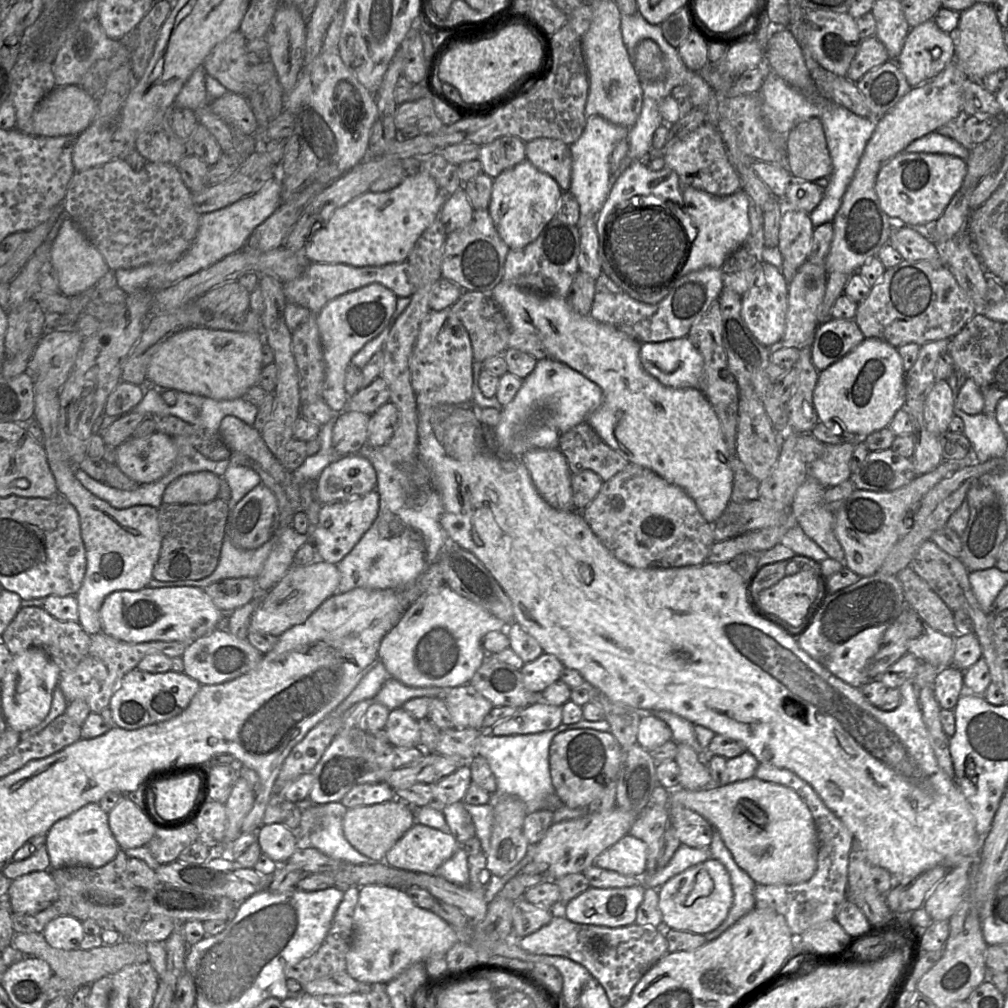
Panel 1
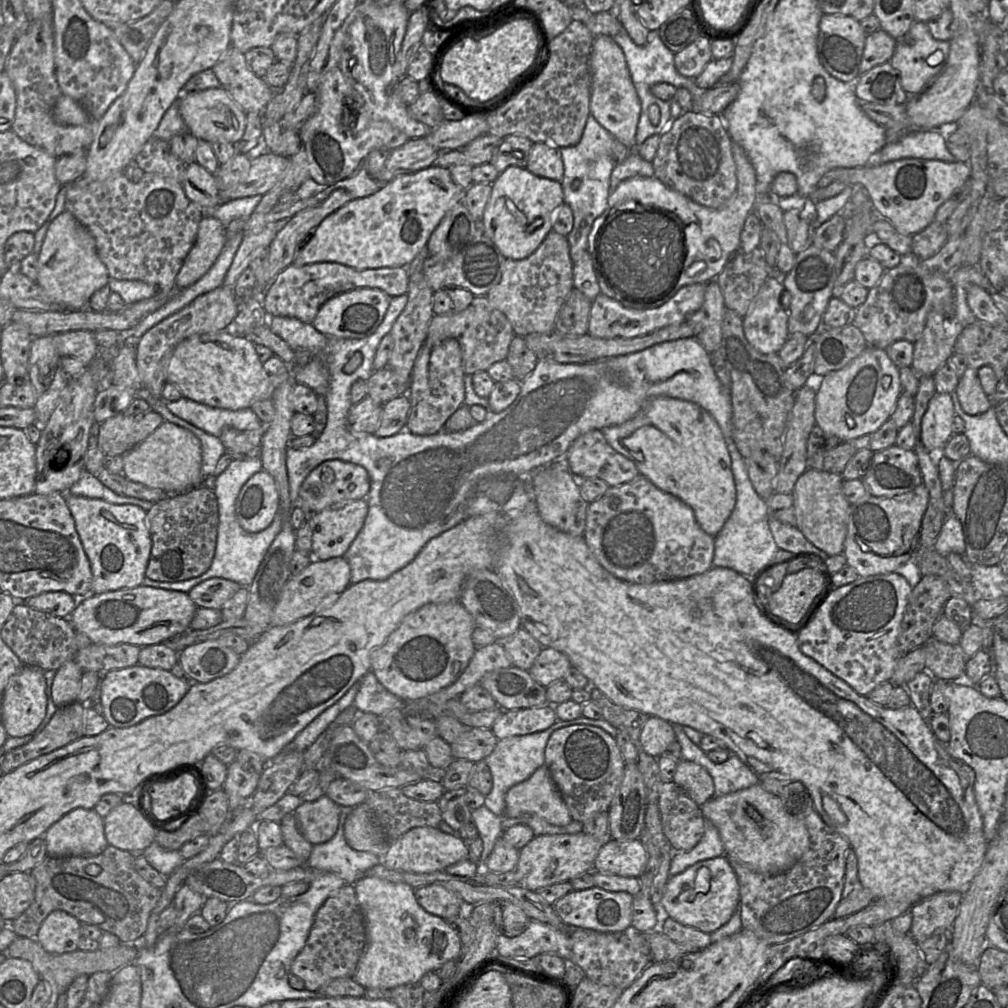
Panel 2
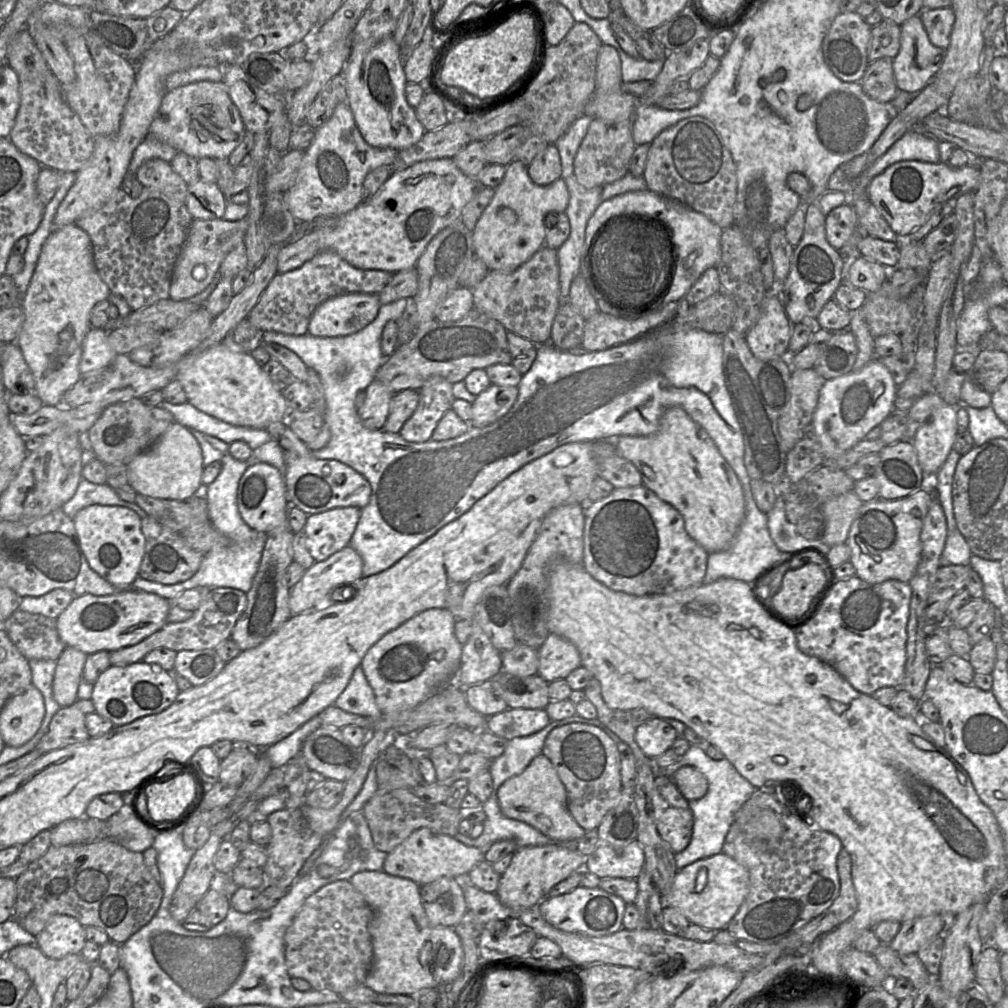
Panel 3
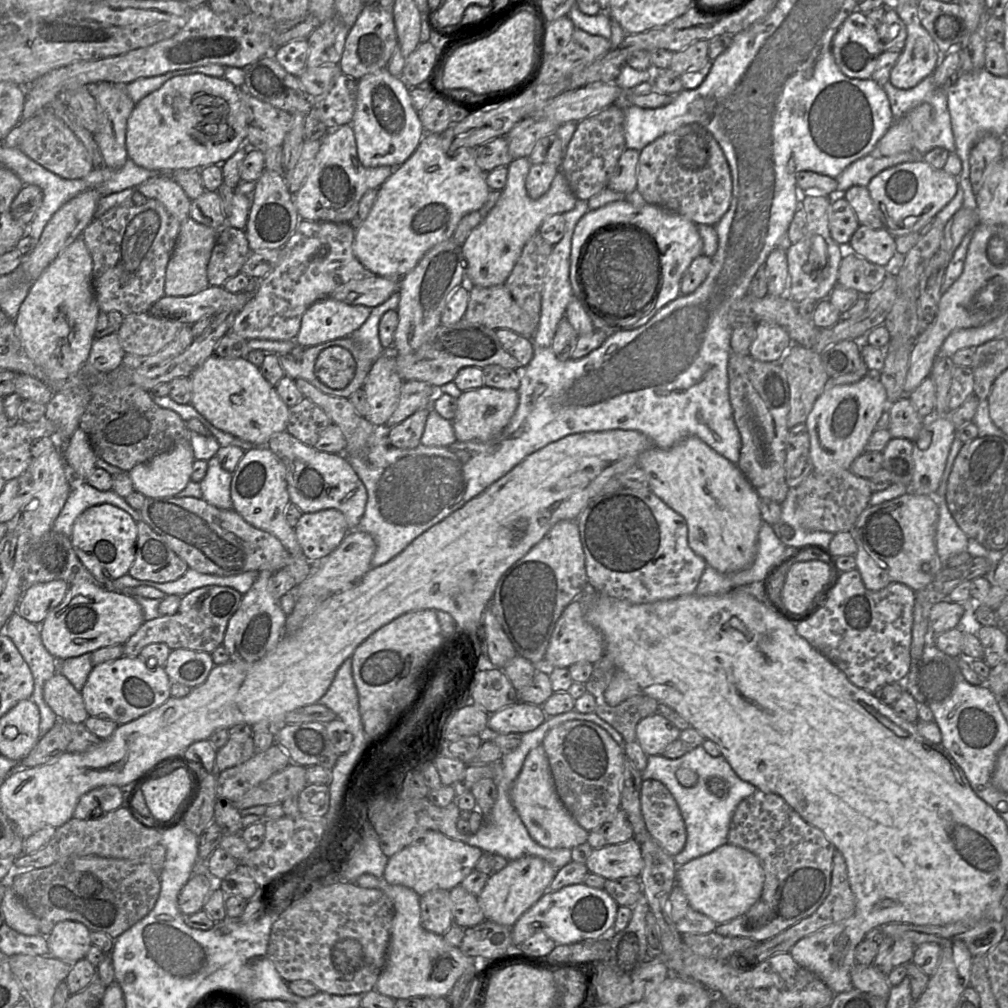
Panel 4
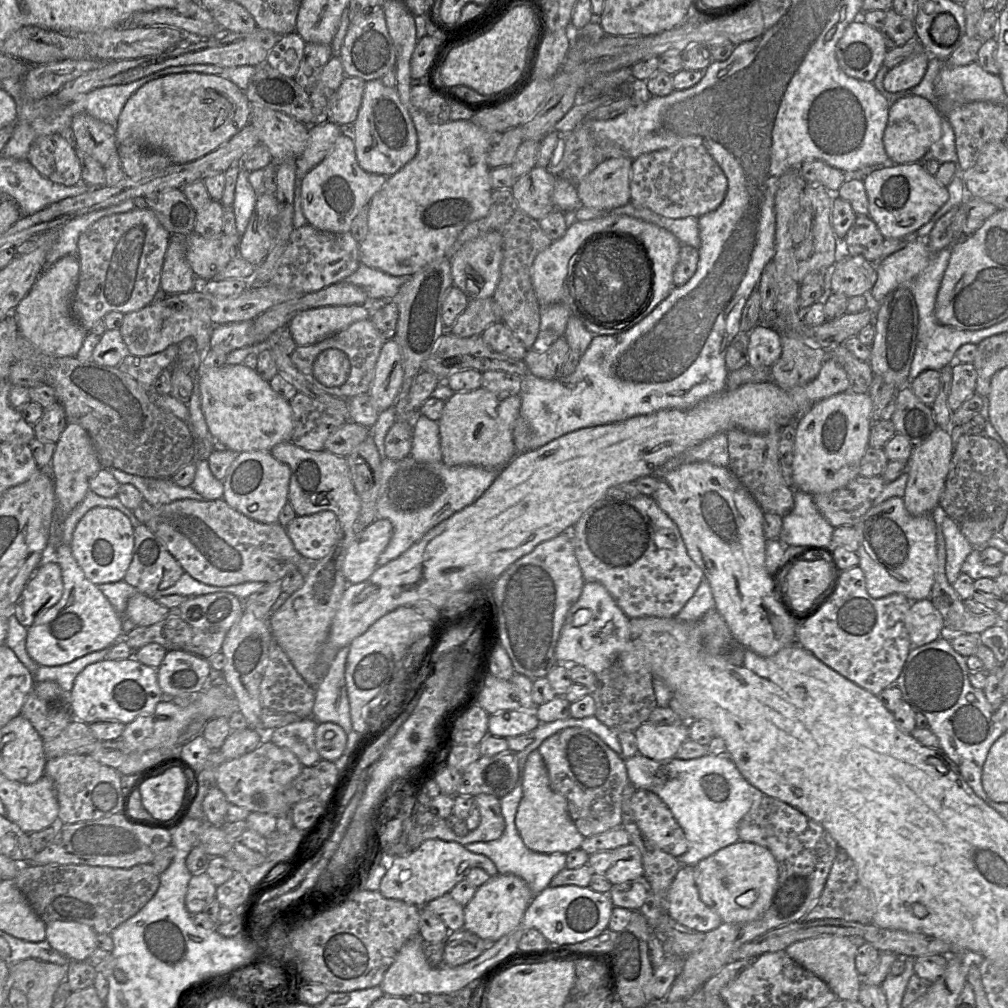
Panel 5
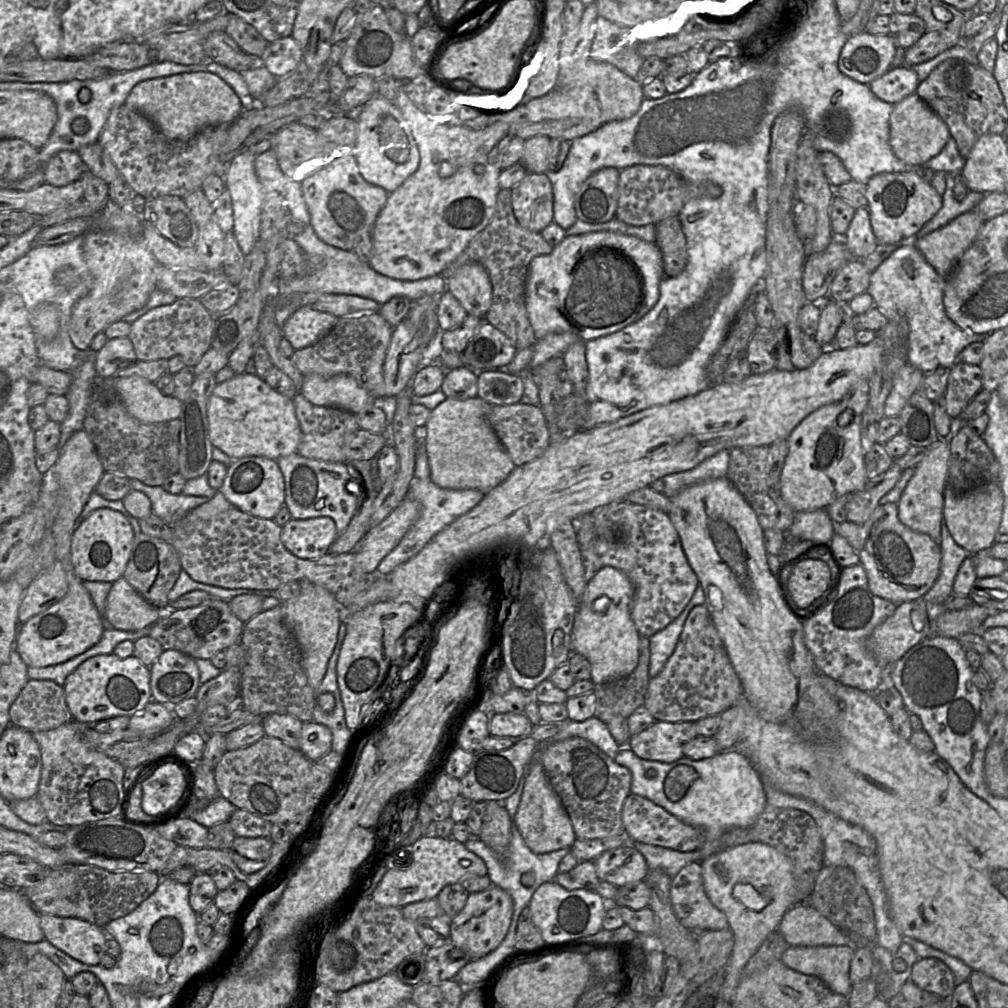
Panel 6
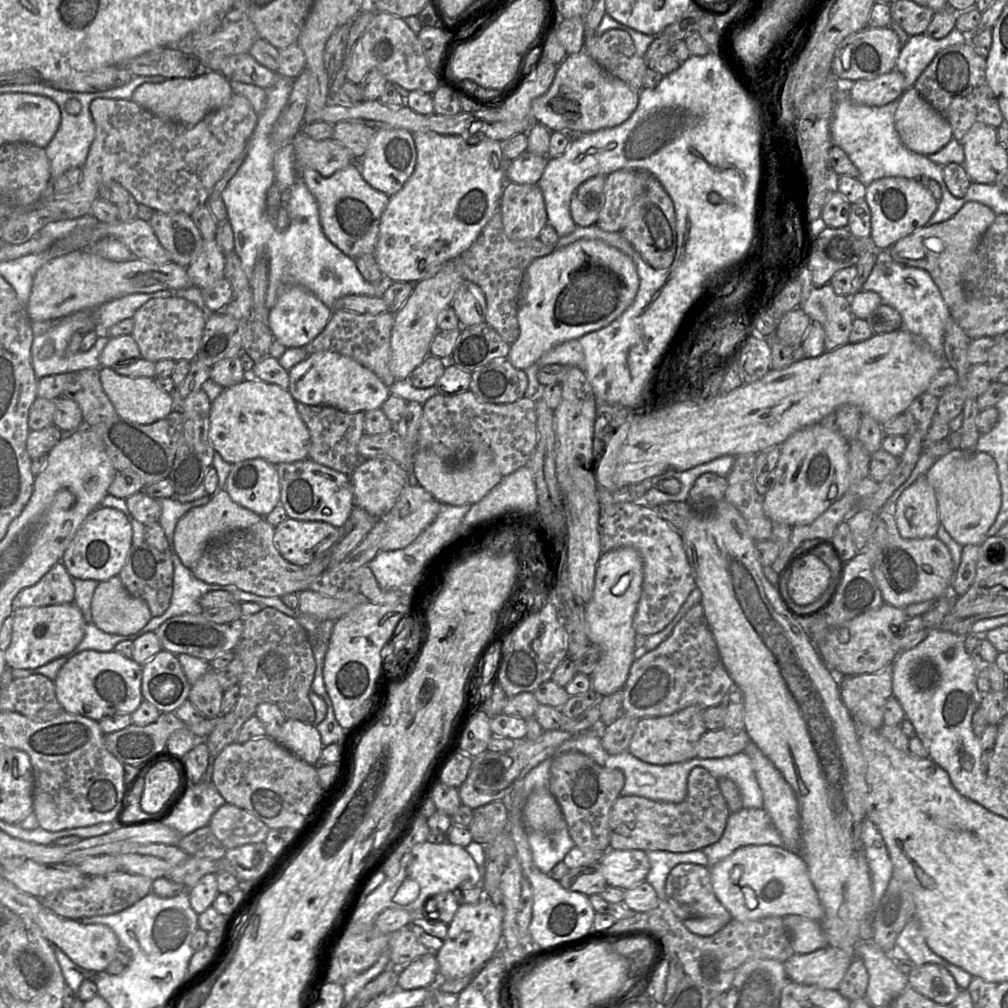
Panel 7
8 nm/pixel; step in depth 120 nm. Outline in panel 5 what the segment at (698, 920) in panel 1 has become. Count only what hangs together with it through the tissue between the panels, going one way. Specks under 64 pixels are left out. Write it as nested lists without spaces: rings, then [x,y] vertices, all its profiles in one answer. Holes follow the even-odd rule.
[[[737,841],[718,850],[694,866],[694,877],[702,902],[719,915],[724,923],[746,923],[758,919],[769,907],[778,880],[778,865],[765,847]]]

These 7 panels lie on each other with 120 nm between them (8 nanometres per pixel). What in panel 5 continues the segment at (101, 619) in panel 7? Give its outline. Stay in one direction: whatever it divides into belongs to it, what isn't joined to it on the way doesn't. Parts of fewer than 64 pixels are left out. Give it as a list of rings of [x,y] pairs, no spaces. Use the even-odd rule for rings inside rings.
[[[137,592],[127,602],[125,618],[135,626],[150,626],[164,618],[169,610],[154,598]]]

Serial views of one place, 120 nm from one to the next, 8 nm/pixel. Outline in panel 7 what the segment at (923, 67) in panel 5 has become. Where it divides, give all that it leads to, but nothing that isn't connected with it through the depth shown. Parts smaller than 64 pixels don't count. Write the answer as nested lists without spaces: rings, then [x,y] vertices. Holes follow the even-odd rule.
[[[896,69],[874,79],[860,79],[853,83],[849,97],[866,106],[884,106],[904,92],[904,75]]]

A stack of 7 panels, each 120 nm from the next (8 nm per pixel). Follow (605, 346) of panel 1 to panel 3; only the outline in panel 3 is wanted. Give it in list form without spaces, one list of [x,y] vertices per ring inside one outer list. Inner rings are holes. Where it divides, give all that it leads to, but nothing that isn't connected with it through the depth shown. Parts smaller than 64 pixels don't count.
[[[668,408],[654,434],[611,440],[617,453],[640,472],[642,485],[682,515],[685,529],[695,542],[709,554],[731,545],[745,517],[742,485],[707,432],[685,410]]]

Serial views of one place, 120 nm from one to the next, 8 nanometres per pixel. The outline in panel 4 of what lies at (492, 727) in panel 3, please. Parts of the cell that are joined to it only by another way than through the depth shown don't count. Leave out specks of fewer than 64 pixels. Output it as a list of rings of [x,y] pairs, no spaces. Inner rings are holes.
[[[518,701],[490,714],[486,734],[523,734],[536,729],[547,717],[541,706]]]

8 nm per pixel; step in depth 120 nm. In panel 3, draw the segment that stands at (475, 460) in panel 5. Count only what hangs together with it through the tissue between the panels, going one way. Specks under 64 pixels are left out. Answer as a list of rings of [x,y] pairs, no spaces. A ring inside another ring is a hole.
[[[491,384],[472,403],[470,427],[482,428],[494,423],[509,412],[517,396],[517,386]]]

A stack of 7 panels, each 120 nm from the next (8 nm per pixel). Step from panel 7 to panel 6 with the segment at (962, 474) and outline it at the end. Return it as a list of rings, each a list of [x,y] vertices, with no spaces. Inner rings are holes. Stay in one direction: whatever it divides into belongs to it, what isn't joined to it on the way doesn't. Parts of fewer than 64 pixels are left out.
[[[997,482],[981,484],[963,493],[957,493],[946,486],[944,491],[943,520],[955,542],[974,555],[980,551],[989,551],[997,537],[1004,498]]]

